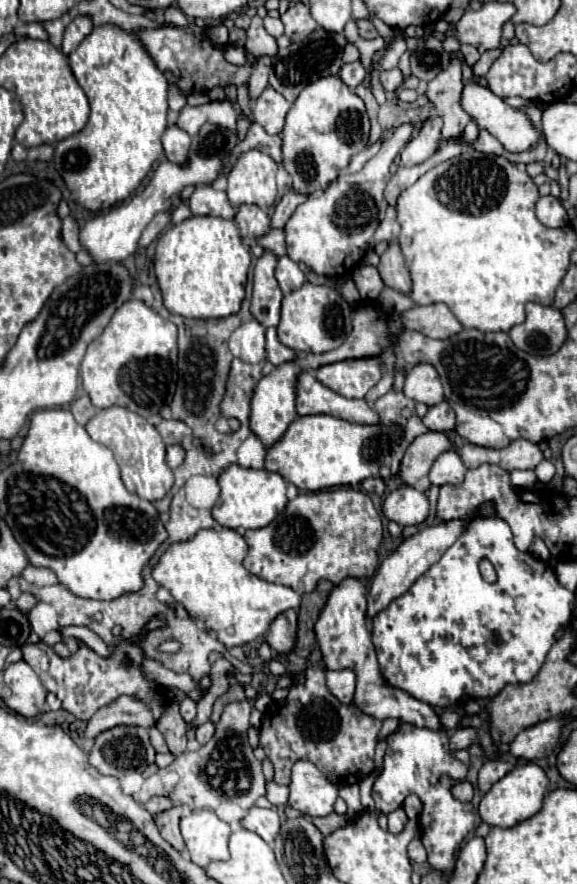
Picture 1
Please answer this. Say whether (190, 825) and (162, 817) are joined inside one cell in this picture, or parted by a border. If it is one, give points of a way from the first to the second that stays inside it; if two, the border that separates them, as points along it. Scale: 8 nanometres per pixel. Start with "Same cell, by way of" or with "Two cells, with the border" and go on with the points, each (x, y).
Two cells, with the border (184, 814), (180, 821), (180, 831), (183, 840), (185, 841), (185, 853)

